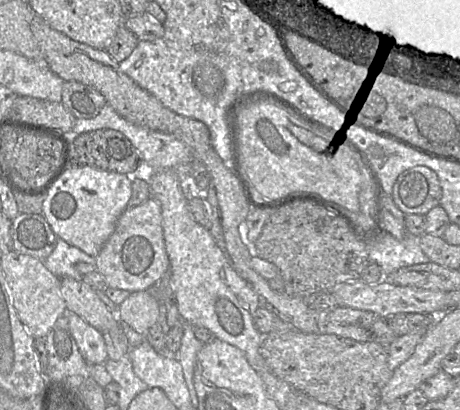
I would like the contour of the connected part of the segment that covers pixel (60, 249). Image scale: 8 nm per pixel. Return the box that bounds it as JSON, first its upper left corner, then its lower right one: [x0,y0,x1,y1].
[43,238,95,281]

